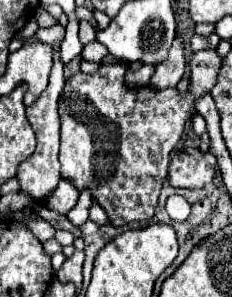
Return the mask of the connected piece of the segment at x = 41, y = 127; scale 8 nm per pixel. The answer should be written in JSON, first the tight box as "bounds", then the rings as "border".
{"bounds":[17,42,63,200],"border":[[[55,42],[51,48],[53,48],[53,70],[51,70],[51,76],[49,76],[49,86],[45,88],[45,92],[27,108],[27,120],[31,124],[31,128],[35,130],[35,136],[37,136],[37,150],[33,152],[33,156],[29,156],[27,160],[23,160],[19,164],[19,170],[17,170],[17,178],[21,182],[21,192],[27,192],[31,194],[33,198],[37,200],[43,200],[45,196],[49,196],[57,184],[59,184],[59,160],[57,160],[57,154],[59,154],[59,114],[57,114],[57,100],[59,100],[59,94],[63,90],[63,62],[61,62],[61,56],[59,56],[59,42]]]}

